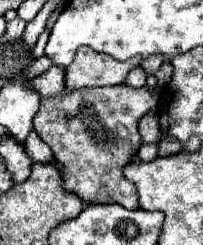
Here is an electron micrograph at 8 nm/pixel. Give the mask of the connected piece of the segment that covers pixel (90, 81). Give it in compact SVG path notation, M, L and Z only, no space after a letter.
M81 46L75 60L67 66L67 88L77 90L83 86L123 84L127 74L141 62L141 56L121 62L109 54L97 54L89 46Z

